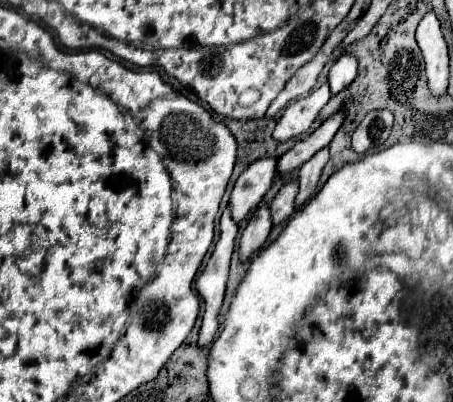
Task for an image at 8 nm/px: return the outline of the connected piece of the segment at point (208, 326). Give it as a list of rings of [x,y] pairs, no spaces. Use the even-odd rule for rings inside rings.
[[[227,208],[221,214],[219,230],[221,230],[219,240],[213,248],[211,260],[207,262],[205,270],[201,272],[201,276],[195,282],[197,292],[205,300],[205,314],[203,314],[203,324],[201,324],[201,332],[199,332],[199,346],[209,344],[215,338],[217,328],[219,328],[217,316],[219,316],[219,310],[223,304],[225,284],[227,284],[227,276],[229,276],[229,260],[231,260],[235,236],[239,230],[237,222],[231,218],[231,208]]]

